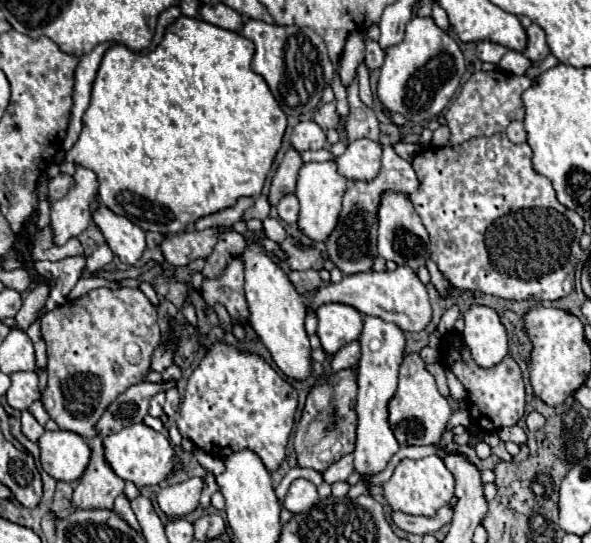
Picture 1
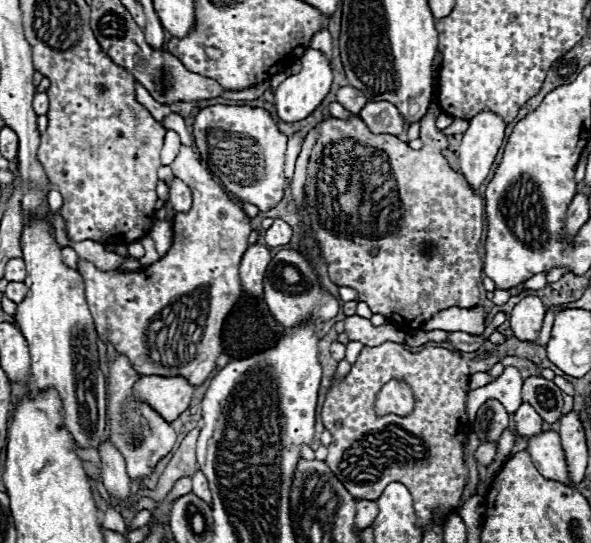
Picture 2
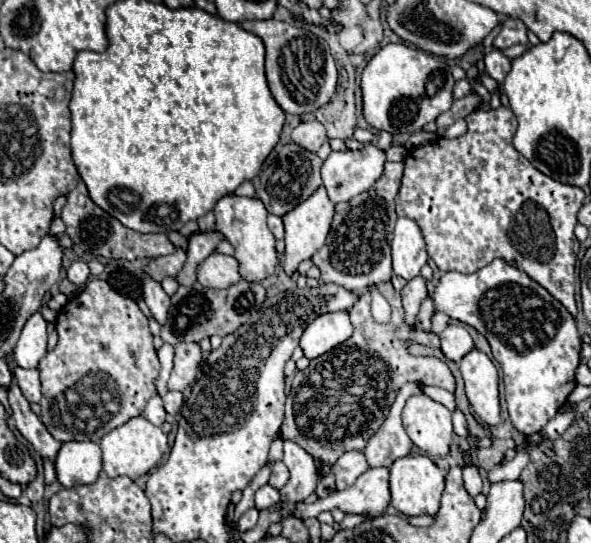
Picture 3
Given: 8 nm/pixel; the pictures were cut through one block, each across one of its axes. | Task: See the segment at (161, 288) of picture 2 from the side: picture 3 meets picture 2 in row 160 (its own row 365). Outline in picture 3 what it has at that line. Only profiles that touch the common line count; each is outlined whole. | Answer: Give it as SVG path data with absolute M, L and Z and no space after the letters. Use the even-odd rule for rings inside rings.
M182 342L174 346L174 368L168 380L170 390L184 390L196 382L202 362L202 348L196 342Z

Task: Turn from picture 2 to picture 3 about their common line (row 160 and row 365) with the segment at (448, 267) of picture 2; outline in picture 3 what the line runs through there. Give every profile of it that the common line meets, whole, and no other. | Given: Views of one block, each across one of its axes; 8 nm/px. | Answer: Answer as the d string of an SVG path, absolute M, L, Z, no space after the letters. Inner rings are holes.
M390 282L378 284L378 292L392 306L392 320L388 324L378 324L370 314L370 294L358 296L348 312L354 324L354 334L330 352L310 360L310 366L294 376L292 390L286 396L286 414L280 426L280 436L284 440L294 440L310 452L310 456L328 464L334 464L334 460L348 450L364 450L372 434L386 420L396 392L406 382L440 386L454 392L454 376L442 360L434 356L410 356L406 352L406 340L436 346L436 334L416 330L416 326L404 322L400 294Z

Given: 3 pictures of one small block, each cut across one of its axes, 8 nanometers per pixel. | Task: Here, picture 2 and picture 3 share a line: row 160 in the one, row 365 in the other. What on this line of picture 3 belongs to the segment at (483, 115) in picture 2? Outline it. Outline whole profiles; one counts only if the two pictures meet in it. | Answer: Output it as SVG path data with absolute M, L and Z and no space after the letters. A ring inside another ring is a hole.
M474 348L460 360L460 372L474 414L480 418L482 424L496 426L500 422L496 366L484 352Z

